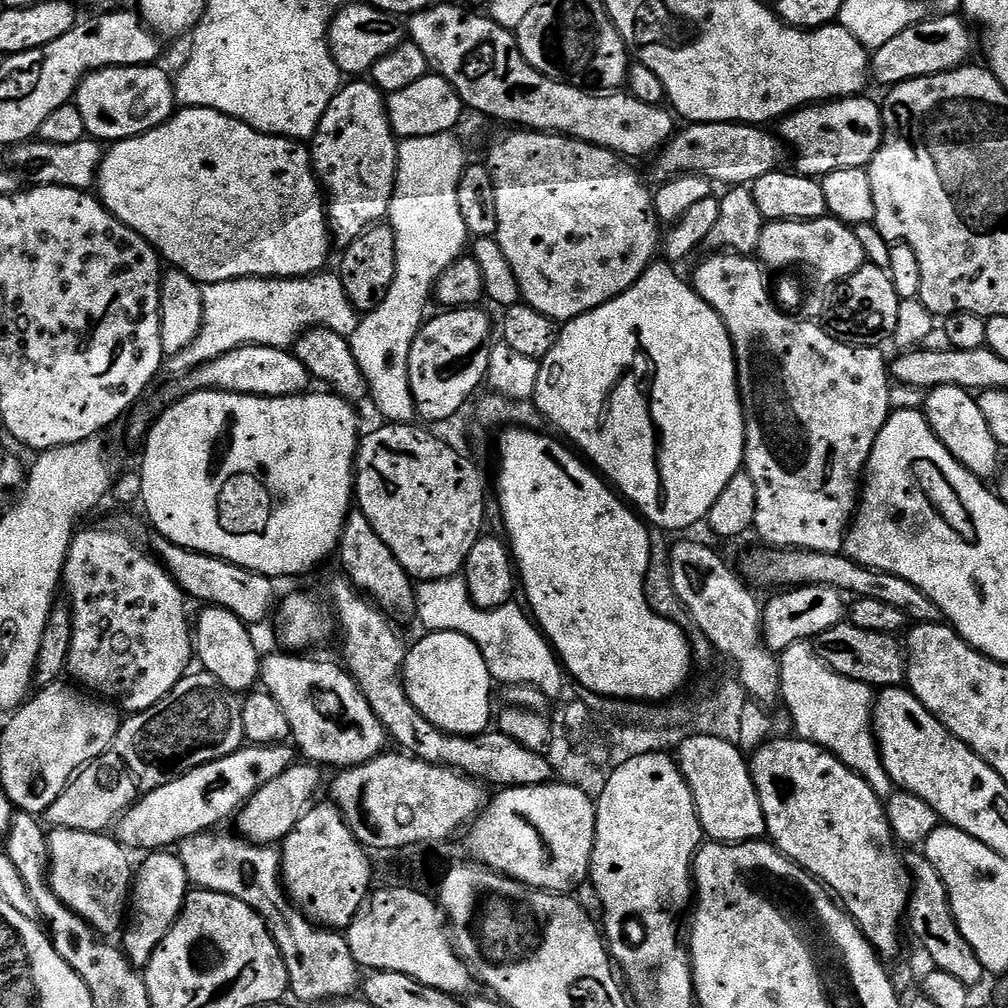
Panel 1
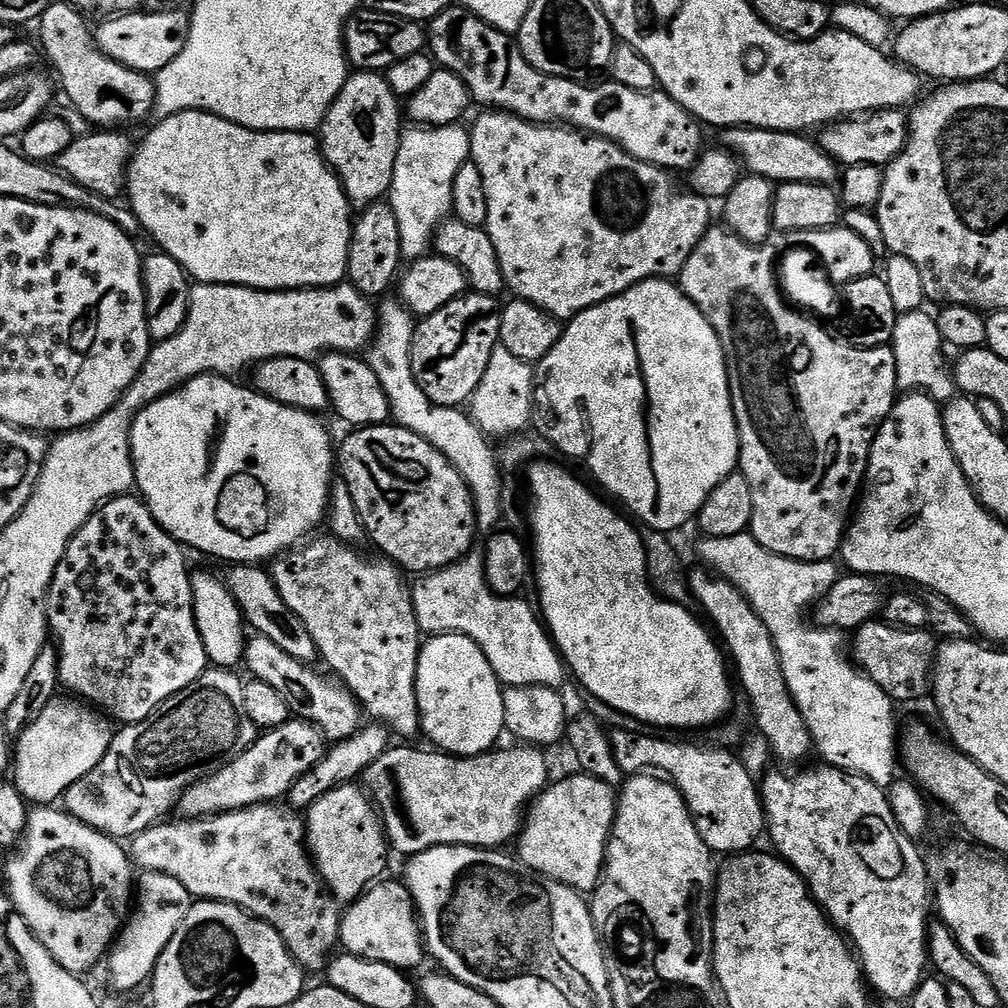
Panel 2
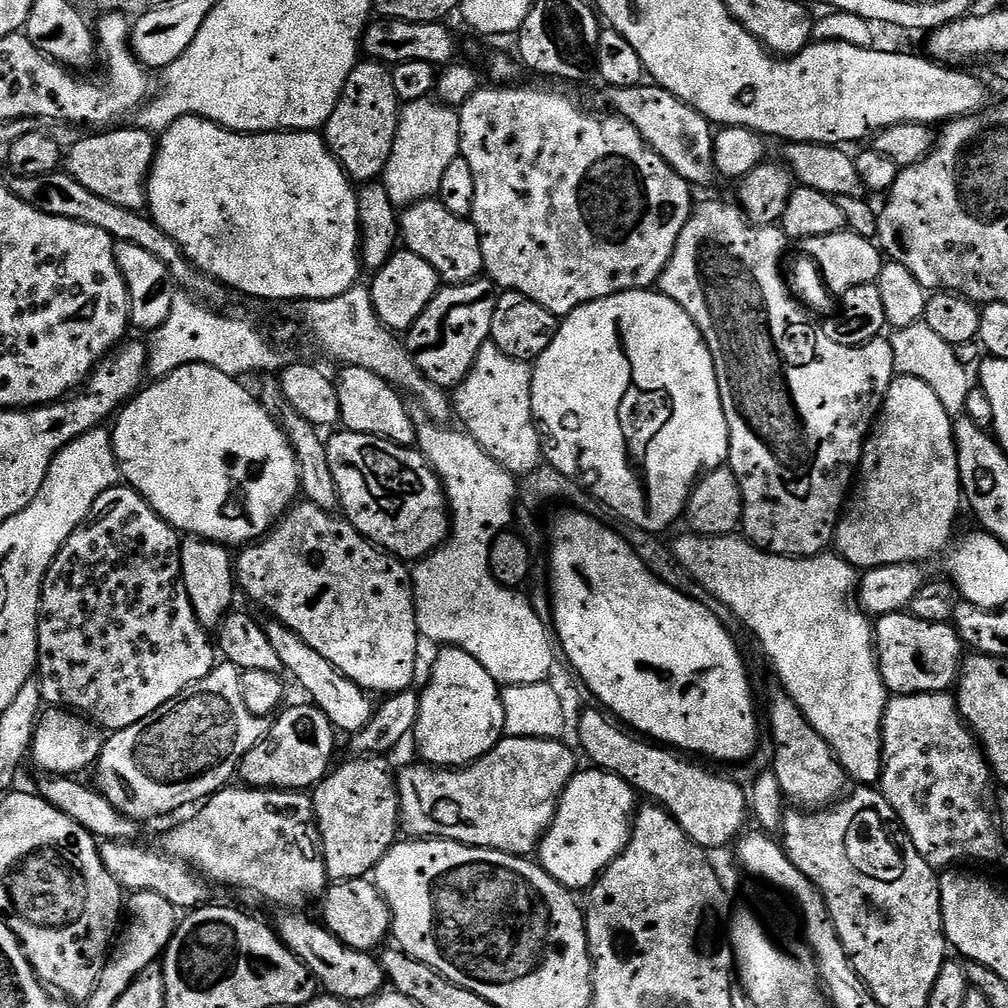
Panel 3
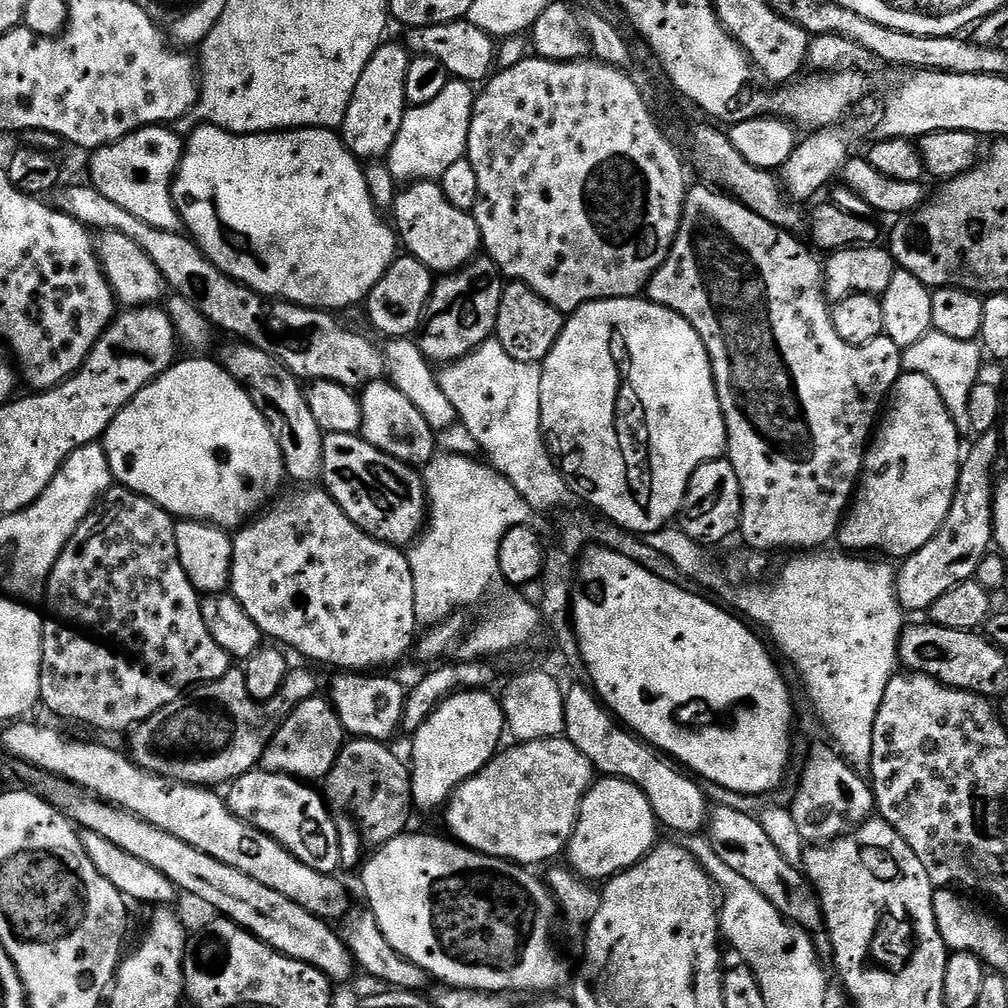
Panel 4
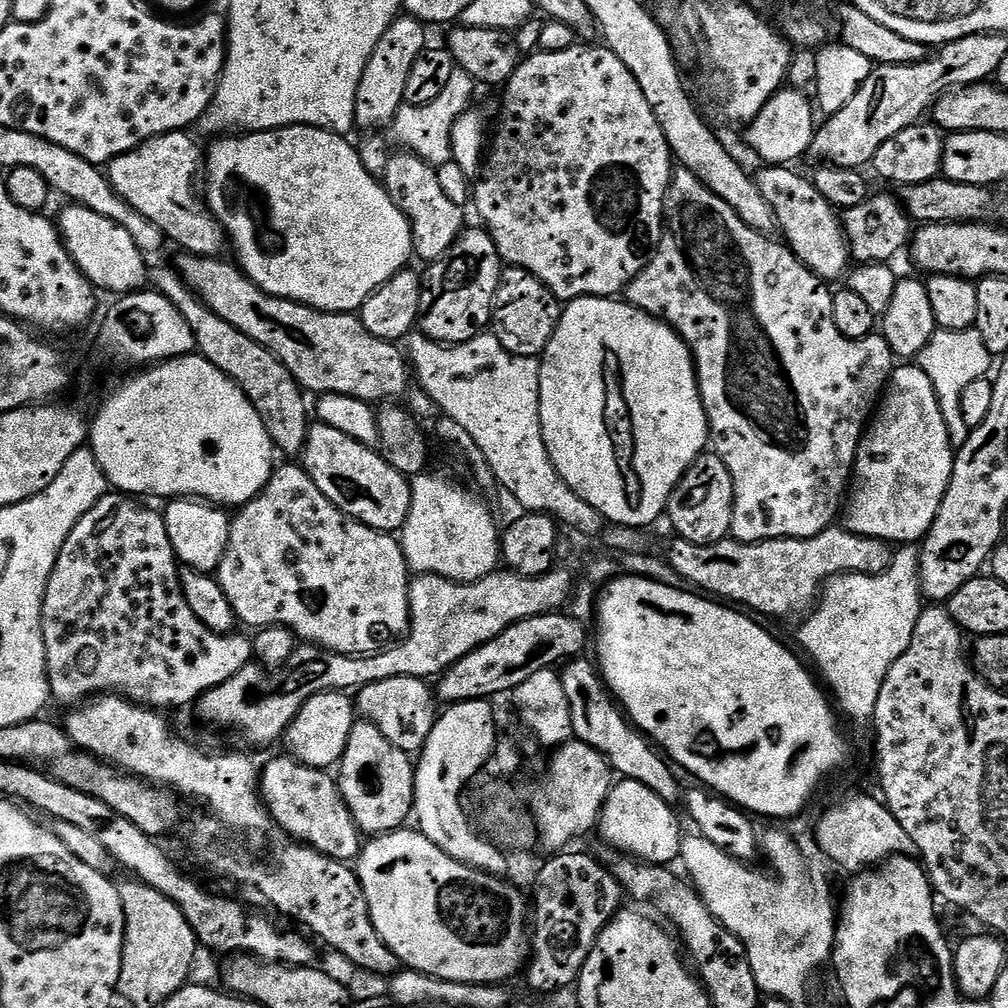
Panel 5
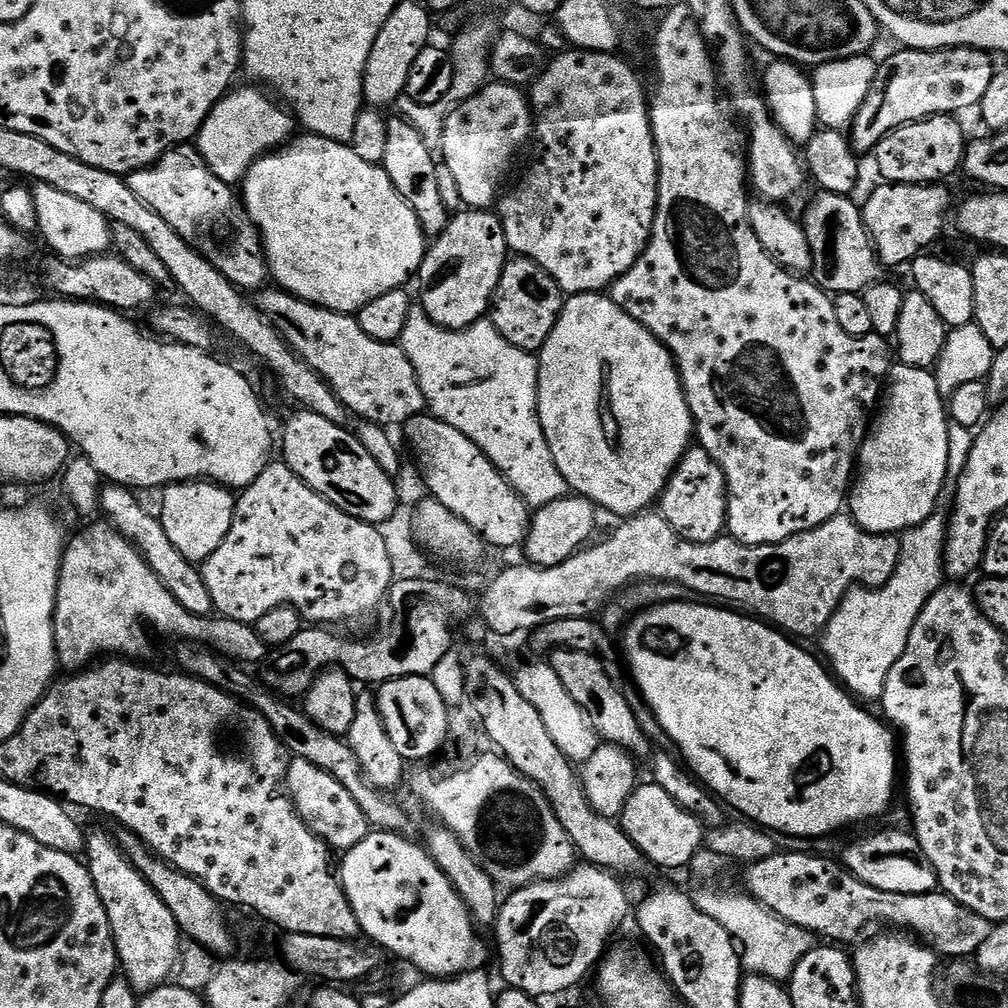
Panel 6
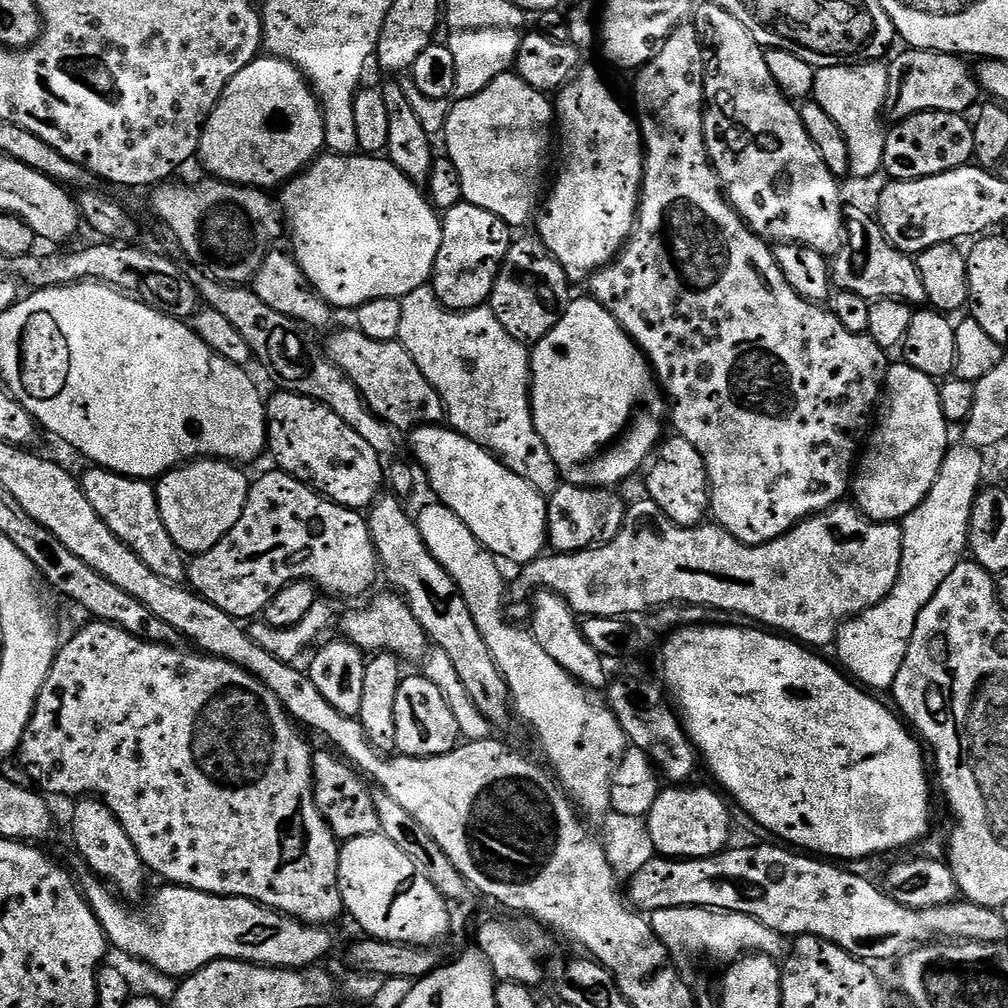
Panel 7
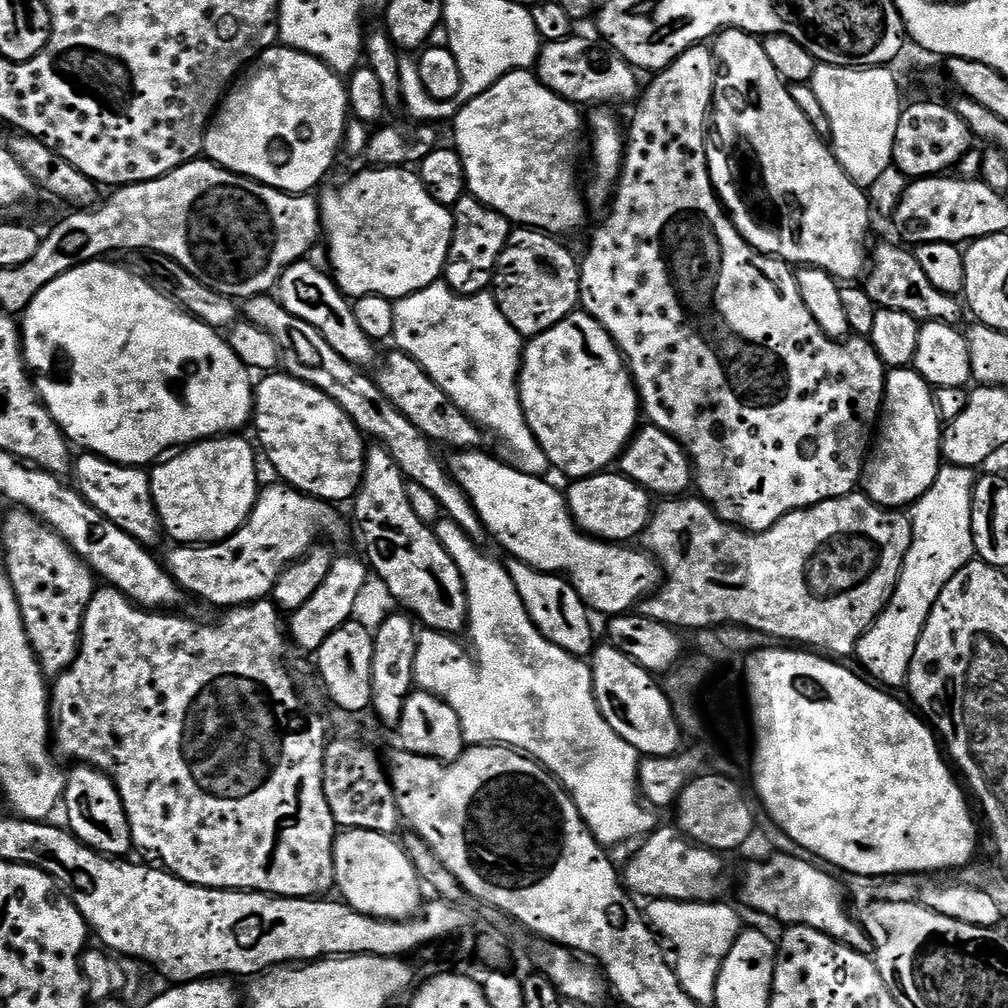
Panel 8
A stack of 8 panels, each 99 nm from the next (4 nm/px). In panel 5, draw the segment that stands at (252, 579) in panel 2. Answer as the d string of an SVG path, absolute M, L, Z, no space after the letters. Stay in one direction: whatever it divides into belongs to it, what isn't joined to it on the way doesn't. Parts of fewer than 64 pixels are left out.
M395 676L368 684L355 693L357 713L374 726L378 726L378 730L382 730L386 739L398 746L398 750L418 754L424 749L426 738L430 738L438 715L433 689L424 684L427 683L418 676Z

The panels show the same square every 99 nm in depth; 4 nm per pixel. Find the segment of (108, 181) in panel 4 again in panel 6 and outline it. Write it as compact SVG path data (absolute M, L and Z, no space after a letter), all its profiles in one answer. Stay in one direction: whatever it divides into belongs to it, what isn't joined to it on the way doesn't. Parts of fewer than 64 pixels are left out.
M191 143L177 144L158 162L146 166L137 172L129 172L127 177L130 190L154 210L154 214L159 214L173 230L182 234L190 246L194 246L214 265L218 271L227 278L236 288L248 294L256 294L269 283L270 273L268 262L264 259L264 243L260 240L260 231L252 225L252 220L245 212L243 203L238 202L238 196L234 193L233 185L222 182L210 170L210 166L202 158L199 147Z

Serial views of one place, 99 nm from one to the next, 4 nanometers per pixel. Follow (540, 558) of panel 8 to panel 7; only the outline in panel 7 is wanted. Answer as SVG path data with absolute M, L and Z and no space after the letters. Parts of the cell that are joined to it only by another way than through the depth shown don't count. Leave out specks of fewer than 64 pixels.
M443 423L421 424L415 428L411 429L411 431L409 431L407 433L407 436L408 436L408 448L410 451L412 451L412 456L413 456L413 458L411 457L411 459L413 461L415 461L415 463L418 465L418 468L419 468L418 463L420 463L421 469L419 468L419 471L422 473L422 476L423 476L422 471L424 471L424 476L426 479L428 479L428 484L430 487L432 487L433 494L436 495L433 497L435 497L435 499L437 501L439 501L439 503L445 504L446 507L449 508L450 510L454 510L454 514L458 514L458 518L462 518L462 522L466 522L466 526L470 526L470 534L474 534L474 538L478 538L478 542L482 542L482 546L486 549L487 552L492 553L493 556L499 558L501 561L509 560L510 563L516 564L515 566L523 566L525 564L528 564L530 561L536 560L539 558L539 556L545 551L546 545L548 544L548 502L547 502L545 493L539 492L539 490L536 489L534 486L530 486L530 482L526 482L526 478L518 478L518 474L514 474L514 470L510 470L509 468L507 468L503 464L503 462L500 461L500 459L498 457L492 455L492 453L488 451L488 449L483 448L482 446L478 446L478 442L474 442L470 438L466 438L464 435L462 435L461 432L456 431L456 429L451 426L445 426Z

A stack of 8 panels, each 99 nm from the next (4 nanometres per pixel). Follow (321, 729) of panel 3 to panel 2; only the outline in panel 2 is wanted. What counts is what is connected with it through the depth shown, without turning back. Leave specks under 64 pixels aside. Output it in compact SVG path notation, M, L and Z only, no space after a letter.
M290 718L282 726L269 728L263 734L257 735L251 748L241 752L225 768L187 788L178 801L178 812L181 812L179 815L184 818L203 818L253 808L256 804L283 801L294 781L309 772L324 757L325 751L326 737L313 724L299 718Z

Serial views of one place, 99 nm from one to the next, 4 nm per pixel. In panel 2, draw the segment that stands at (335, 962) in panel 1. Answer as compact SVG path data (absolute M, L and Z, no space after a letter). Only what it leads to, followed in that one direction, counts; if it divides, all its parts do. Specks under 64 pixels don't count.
M269 802L237 812L223 812L217 816L182 818L178 822L157 822L151 828L131 837L131 859L139 867L141 864L144 872L165 872L178 878L197 901L223 900L225 904L238 906L243 912L249 912L251 916L266 921L280 935L282 942L305 973L312 974L320 967L321 971L325 967L326 957L333 951L331 948L340 944L342 912L337 901L332 899L325 888L308 851L306 824L301 813L291 807Z

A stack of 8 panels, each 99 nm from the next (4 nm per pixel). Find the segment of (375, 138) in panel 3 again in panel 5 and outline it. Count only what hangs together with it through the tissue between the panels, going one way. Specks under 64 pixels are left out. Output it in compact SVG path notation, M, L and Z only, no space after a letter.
M401 14L378 38L378 46L370 54L366 62L366 70L362 74L362 82L358 82L356 91L356 128L364 130L384 130L396 119L401 107L405 105L406 82L410 79L410 70L426 47L424 41L425 25L410 15Z

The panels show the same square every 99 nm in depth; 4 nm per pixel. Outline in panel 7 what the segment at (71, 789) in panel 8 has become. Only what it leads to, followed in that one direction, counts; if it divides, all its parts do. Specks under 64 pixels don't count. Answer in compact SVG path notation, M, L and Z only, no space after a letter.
M80 798L75 801L76 809L72 812L72 840L80 851L79 859L87 864L101 880L107 882L125 901L136 902L136 899L144 892L144 876L146 869L134 842L130 842L130 834L118 822L116 815L112 813L110 806L104 804L99 798Z

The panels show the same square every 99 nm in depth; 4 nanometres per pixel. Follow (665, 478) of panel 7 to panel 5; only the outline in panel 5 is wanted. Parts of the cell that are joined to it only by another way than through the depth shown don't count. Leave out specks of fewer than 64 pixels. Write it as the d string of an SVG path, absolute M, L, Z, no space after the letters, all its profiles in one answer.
M705 454L699 456L688 468L688 472L678 482L678 486L668 499L666 509L666 520L672 523L675 535L679 539L691 544L717 544L720 540L729 539L732 530L732 515L736 509L736 499L734 498L734 482L730 478L730 470L726 462L715 454Z

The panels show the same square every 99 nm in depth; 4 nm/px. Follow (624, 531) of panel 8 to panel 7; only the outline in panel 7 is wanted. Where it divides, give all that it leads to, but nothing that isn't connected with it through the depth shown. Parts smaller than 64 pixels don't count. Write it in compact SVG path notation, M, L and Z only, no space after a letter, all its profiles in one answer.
M561 483L547 497L548 502L548 544L553 553L583 552L599 544L611 542L624 526L626 500L619 496L619 491L608 488L590 488L583 484Z

